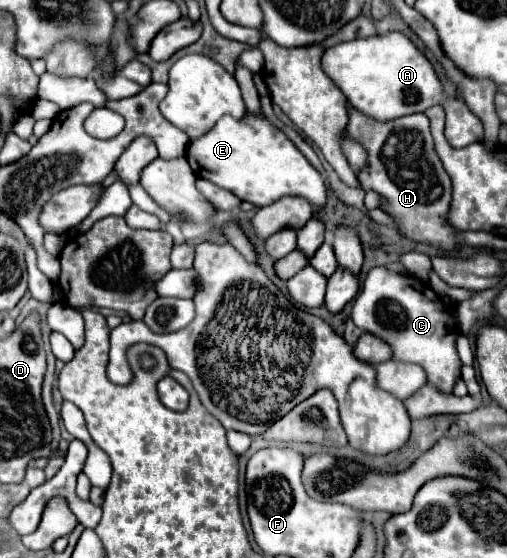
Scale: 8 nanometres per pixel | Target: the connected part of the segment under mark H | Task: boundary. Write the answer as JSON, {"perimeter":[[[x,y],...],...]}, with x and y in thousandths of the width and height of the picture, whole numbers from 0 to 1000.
{"perimeter":[[[690,186],[686,208],[686,244],[698,244],[698,251],[714,251],[714,258],[722,258],[722,276],[730,287],[730,294],[722,294],[722,308],[706,308],[714,341],[738,341],[750,348],[757,358],[750,373],[777,391],[789,423],[872,448],[907,444],[903,412],[884,398],[892,326],[856,269],[848,215],[836,204],[813,204],[769,219],[746,219],[734,208],[714,208],[714,201]]]}

